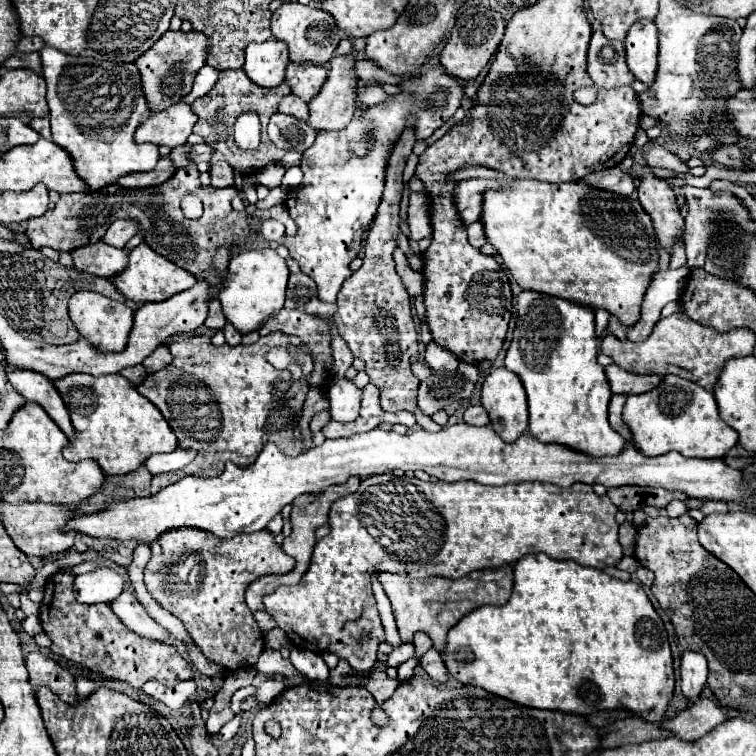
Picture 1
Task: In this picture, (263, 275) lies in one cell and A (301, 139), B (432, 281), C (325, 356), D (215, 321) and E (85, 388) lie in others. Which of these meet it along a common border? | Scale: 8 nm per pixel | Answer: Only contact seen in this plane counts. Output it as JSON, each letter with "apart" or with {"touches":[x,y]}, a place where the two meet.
{"A":"apart","B":"apart","C":{"touches":[273,315]},"D":{"touches":[221,309]},"E":"apart"}

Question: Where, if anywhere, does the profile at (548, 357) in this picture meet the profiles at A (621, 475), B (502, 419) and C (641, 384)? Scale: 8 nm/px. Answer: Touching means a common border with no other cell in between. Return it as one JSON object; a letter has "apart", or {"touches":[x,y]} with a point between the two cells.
{"A":{"touches":[576,450]},"B":{"touches":[525,394]},"C":{"touches":[607,381]}}

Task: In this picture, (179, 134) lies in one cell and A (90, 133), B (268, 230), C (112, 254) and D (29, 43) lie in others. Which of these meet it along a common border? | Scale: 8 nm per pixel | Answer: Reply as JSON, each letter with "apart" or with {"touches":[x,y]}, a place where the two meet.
{"A":{"touches":[144,142]},"B":"apart","C":"apart","D":"apart"}

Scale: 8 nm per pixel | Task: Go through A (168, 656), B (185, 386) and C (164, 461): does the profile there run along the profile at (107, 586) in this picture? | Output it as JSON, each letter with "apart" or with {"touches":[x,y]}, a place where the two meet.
{"A":{"touches":[84,603]},"B":"apart","C":"apart"}

